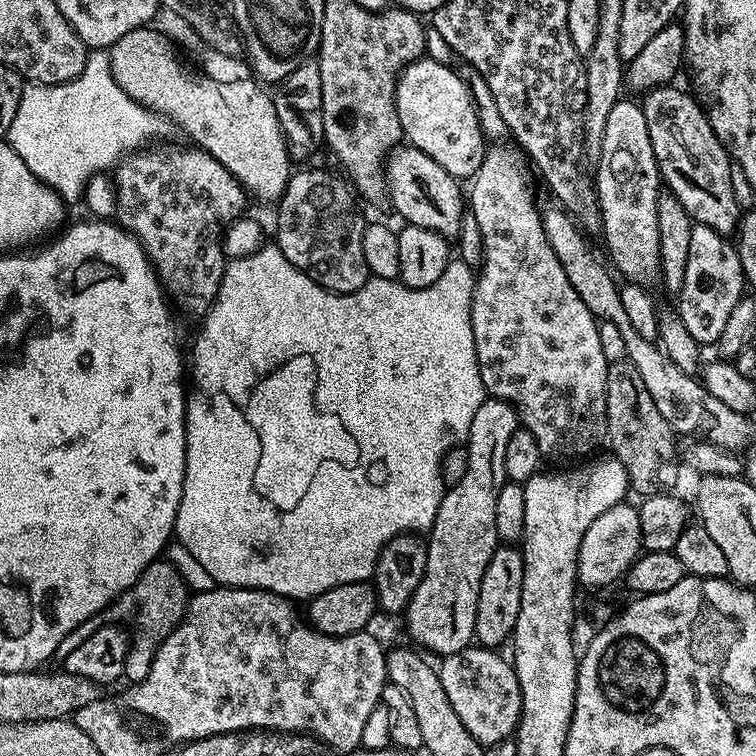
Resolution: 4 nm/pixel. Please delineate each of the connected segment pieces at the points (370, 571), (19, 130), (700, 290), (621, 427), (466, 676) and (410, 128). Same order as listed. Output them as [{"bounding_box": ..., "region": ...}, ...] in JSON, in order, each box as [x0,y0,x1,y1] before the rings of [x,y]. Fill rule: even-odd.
[{"bounding_box":[166,246,486,602],"region":[[[263,246],[249,257],[233,259],[225,267],[223,282],[216,295],[216,302],[208,309],[203,317],[204,325],[196,336],[196,345],[192,348],[192,360],[190,356],[190,393],[186,398],[184,410],[184,433],[186,434],[186,466],[184,467],[184,485],[182,486],[182,498],[176,511],[176,527],[174,529],[177,542],[169,543],[166,554],[183,578],[185,584],[193,593],[208,592],[218,585],[226,588],[261,588],[267,592],[274,592],[279,596],[287,596],[293,602],[307,601],[309,598],[320,596],[326,590],[334,586],[342,586],[346,578],[372,578],[376,574],[376,563],[380,552],[390,543],[395,536],[401,534],[420,534],[431,529],[434,518],[438,514],[438,506],[442,502],[446,485],[440,473],[440,463],[448,451],[457,446],[463,445],[470,434],[470,422],[474,422],[474,414],[478,414],[478,406],[486,399],[480,363],[476,353],[476,342],[474,340],[474,326],[472,325],[472,299],[476,289],[477,277],[474,270],[465,264],[463,259],[453,259],[438,278],[425,288],[407,288],[401,284],[399,279],[382,280],[369,278],[366,283],[353,292],[332,292],[329,288],[323,288],[317,280],[311,280],[301,268],[295,268],[282,254],[278,246]]]},{"bounding_box":[6,50,154,202],"region":[[[96,50],[89,55],[83,74],[67,80],[65,84],[25,83],[22,98],[18,102],[18,114],[14,114],[14,122],[10,122],[6,140],[35,176],[44,184],[51,185],[65,202],[72,202],[83,197],[84,188],[92,176],[107,173],[107,168],[111,169],[122,154],[143,145],[140,143],[148,136],[148,123],[151,120],[154,120],[153,113],[134,102],[134,98],[130,98],[122,86],[118,86],[112,73],[109,53]]]},{"bounding_box":[678,223,745,346],"region":[[[693,223],[690,258],[686,258],[686,278],[678,293],[678,314],[682,322],[686,322],[686,330],[690,330],[690,338],[694,338],[701,346],[715,345],[730,318],[730,310],[738,306],[745,292],[744,271],[735,247],[725,237],[710,230],[710,226]]]},{"bounding_box":[606,360,680,497],"region":[[[628,360],[609,364],[606,374],[606,414],[608,415],[607,447],[612,447],[611,455],[622,462],[622,466],[628,475],[628,483],[631,491],[641,492],[641,497],[649,497],[660,493],[667,493],[675,489],[675,484],[680,480],[680,456],[676,453],[677,433],[672,431],[670,422],[662,418],[658,406],[654,404],[654,398],[650,398],[650,390],[646,390],[646,382],[642,380],[642,374]]]},{"bounding_box":[438,646,522,746],"region":[[[469,646],[443,657],[438,664],[442,690],[446,690],[450,706],[454,706],[458,718],[462,718],[462,726],[466,726],[478,743],[485,746],[507,741],[520,724],[522,690],[515,667],[509,661],[507,664],[500,654],[491,648]]]},{"bounding_box":[396,58,486,180],"region":[[[421,58],[409,64],[396,84],[396,109],[401,133],[411,147],[434,158],[451,176],[460,180],[475,176],[482,166],[486,133],[472,101],[472,91],[451,68],[431,58]]]}]

